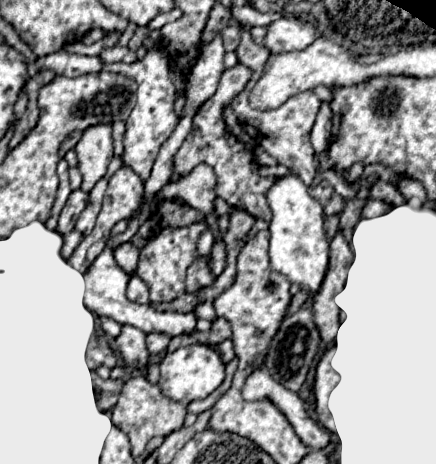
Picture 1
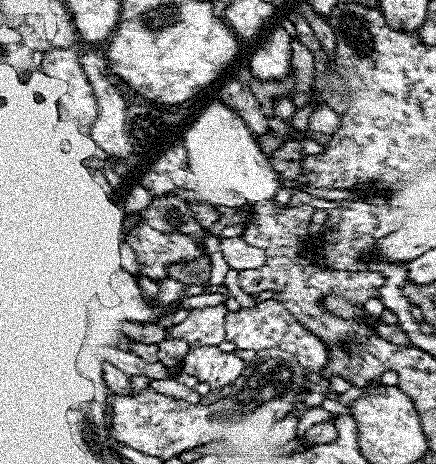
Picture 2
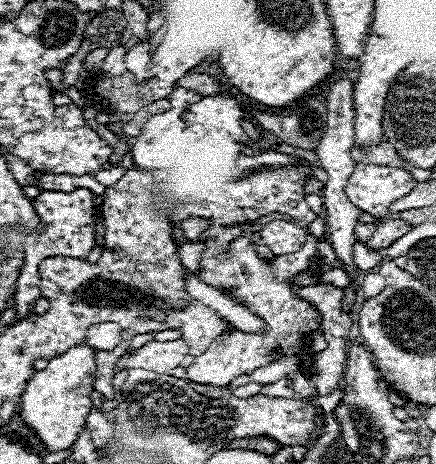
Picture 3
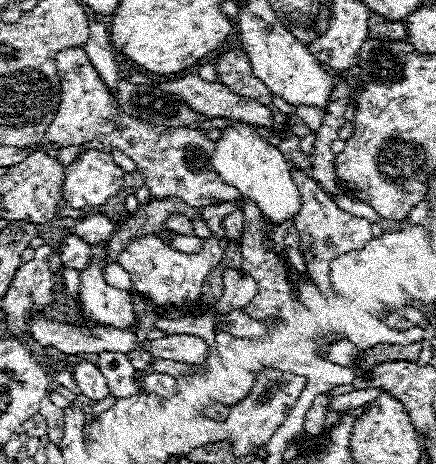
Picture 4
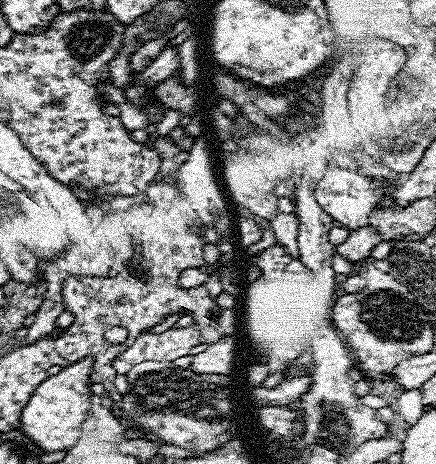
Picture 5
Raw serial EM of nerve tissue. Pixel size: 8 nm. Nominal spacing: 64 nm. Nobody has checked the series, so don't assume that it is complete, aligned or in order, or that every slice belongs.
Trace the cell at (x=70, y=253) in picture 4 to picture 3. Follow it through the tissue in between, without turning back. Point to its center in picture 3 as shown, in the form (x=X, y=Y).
(x=385, y=233)

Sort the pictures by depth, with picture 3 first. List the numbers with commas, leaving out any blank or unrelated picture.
3, 5, 2, 1, 4

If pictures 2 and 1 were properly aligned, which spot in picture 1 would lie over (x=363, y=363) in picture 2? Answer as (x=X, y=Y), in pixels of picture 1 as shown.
(x=175, y=39)

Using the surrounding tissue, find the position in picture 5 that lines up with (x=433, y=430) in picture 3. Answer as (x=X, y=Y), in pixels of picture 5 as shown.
(x=408, y=416)

